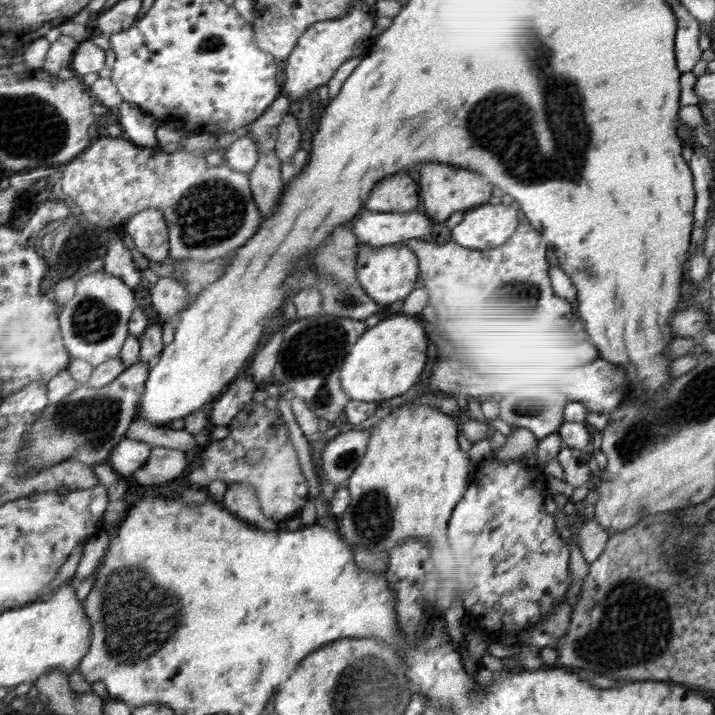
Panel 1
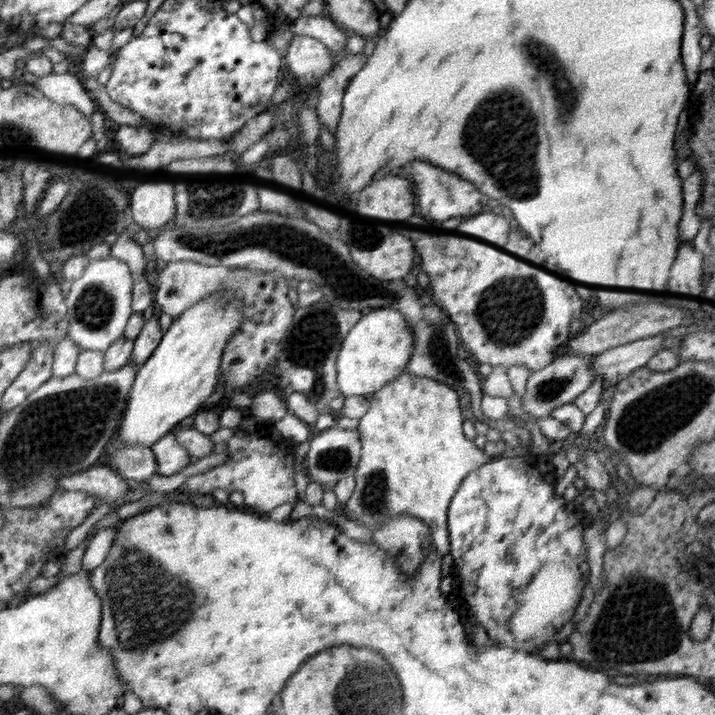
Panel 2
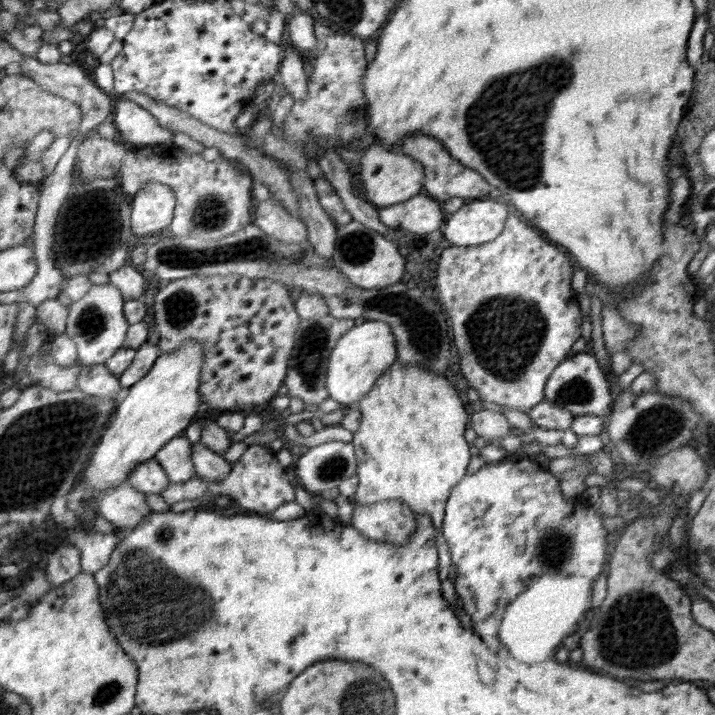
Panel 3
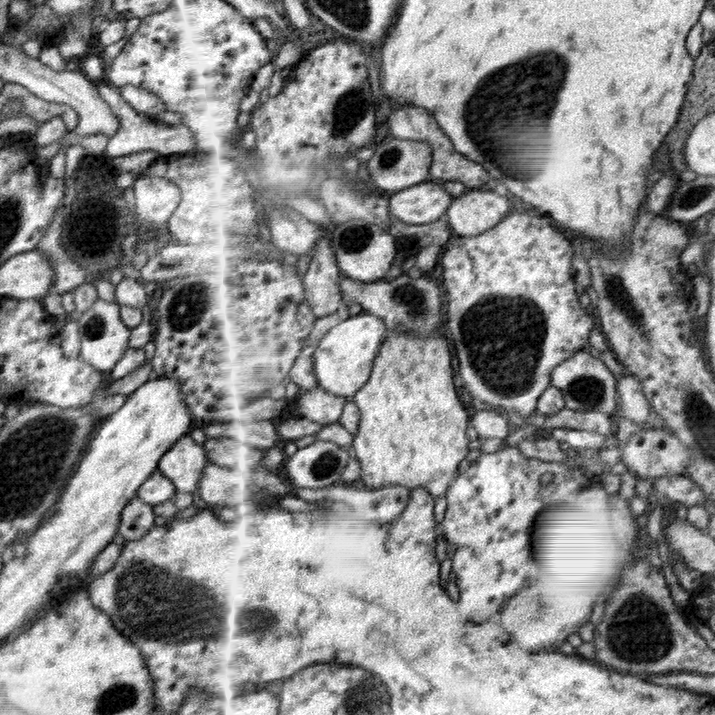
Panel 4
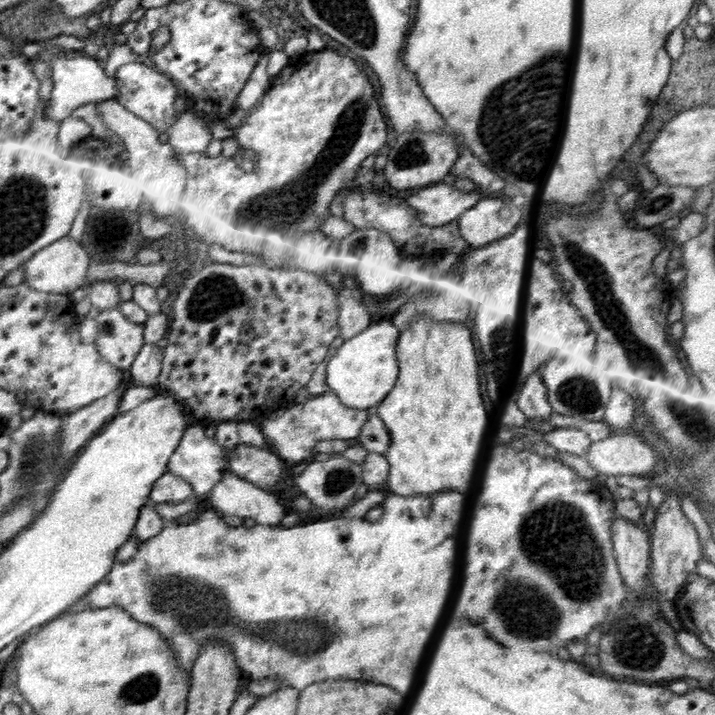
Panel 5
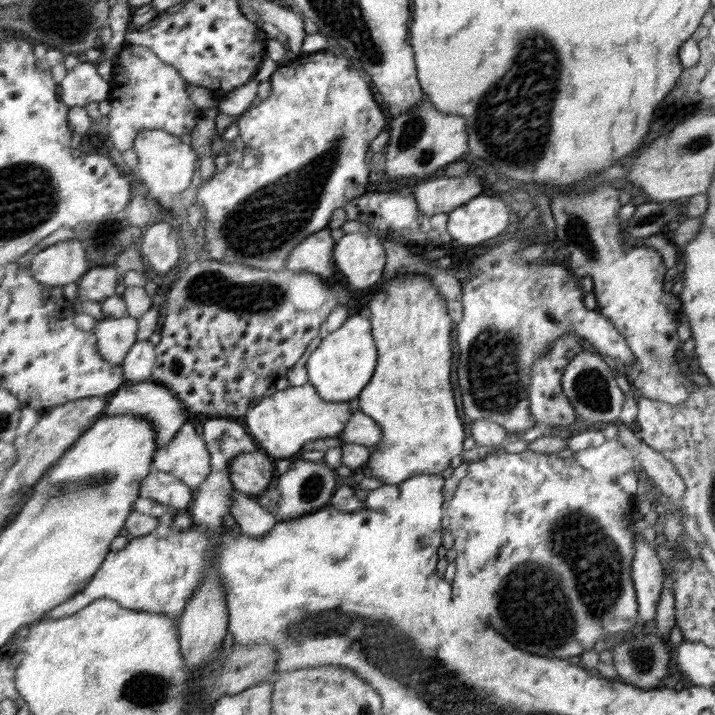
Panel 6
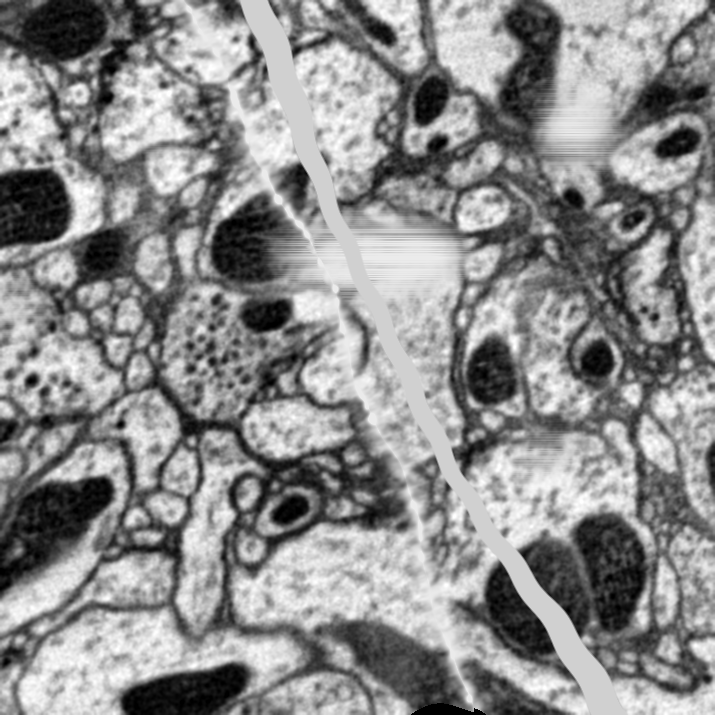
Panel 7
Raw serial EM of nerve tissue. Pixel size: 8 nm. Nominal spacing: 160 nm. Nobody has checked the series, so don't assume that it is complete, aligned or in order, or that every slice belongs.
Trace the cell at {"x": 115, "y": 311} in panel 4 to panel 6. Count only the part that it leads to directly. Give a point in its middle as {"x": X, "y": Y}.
{"x": 116, "y": 336}

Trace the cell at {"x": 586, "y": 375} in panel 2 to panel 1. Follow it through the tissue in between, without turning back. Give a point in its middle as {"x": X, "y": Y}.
{"x": 539, "y": 407}

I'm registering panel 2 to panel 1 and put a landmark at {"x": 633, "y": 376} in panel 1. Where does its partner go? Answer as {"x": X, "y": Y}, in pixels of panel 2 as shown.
{"x": 635, "y": 363}

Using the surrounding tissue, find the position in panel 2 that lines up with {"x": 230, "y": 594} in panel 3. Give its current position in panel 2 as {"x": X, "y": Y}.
{"x": 231, "y": 590}

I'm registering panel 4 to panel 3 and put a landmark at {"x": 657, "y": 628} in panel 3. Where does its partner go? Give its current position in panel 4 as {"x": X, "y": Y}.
{"x": 657, "y": 622}

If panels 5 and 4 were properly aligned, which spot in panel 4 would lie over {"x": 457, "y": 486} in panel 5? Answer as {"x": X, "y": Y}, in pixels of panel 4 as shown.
{"x": 427, "y": 471}

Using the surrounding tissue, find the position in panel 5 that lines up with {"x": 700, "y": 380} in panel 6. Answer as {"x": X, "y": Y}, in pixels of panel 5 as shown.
{"x": 681, "y": 376}

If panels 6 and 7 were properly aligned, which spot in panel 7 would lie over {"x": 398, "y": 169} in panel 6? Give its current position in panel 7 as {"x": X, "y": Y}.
{"x": 406, "y": 157}

